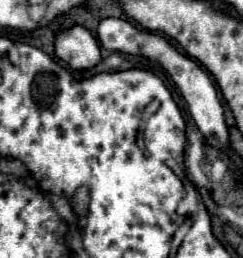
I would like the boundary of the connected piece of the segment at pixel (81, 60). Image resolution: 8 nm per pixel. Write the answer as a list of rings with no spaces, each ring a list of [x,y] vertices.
[[[74,26],[56,36],[56,56],[72,70],[84,72],[100,62],[100,46],[90,30]]]

